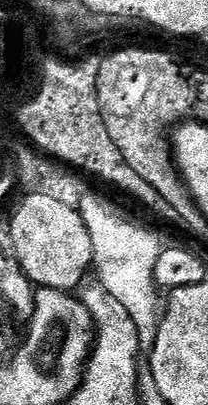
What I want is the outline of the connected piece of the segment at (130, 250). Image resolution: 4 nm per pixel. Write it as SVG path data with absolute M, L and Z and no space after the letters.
M84 196L77 209L92 240L93 273L99 276L96 277L98 284L109 291L125 311L129 311L129 319L133 319L139 332L140 346L154 346L161 316L161 293L155 284L155 268L161 248L158 235L150 233L143 225L126 221L103 197Z

